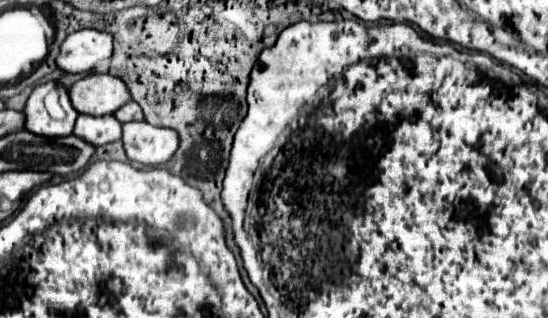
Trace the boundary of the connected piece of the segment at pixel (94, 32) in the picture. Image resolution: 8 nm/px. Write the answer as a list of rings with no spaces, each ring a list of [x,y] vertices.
[[[80,29],[62,43],[62,53],[56,63],[68,73],[86,73],[92,71],[100,61],[110,59],[112,51],[112,33],[98,29]]]

